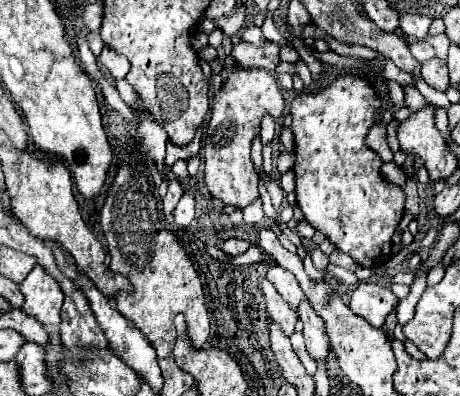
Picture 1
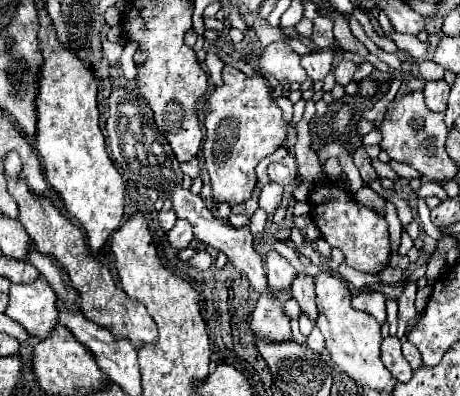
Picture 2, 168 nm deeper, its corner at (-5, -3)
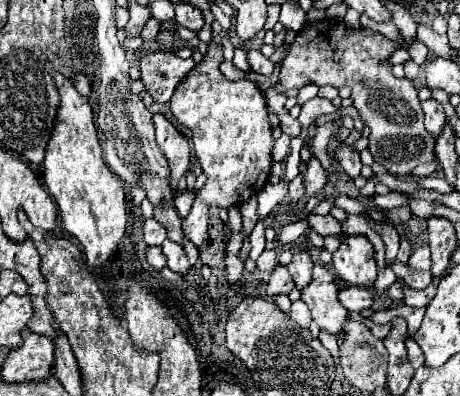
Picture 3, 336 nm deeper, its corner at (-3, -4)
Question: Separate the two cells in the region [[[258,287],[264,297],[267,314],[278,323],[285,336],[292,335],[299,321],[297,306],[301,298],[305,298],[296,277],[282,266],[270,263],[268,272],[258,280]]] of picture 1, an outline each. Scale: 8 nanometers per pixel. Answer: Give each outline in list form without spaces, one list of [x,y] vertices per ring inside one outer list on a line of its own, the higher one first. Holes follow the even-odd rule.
[[[270,263],[265,277],[274,285],[274,288],[280,293],[282,298],[289,303],[291,309],[296,311],[301,298],[305,298],[296,277],[293,277],[292,273],[275,263]]]
[[[260,277],[258,287],[261,296],[264,297],[267,314],[270,314],[273,321],[278,323],[285,336],[292,335],[296,323],[299,321],[297,312],[291,309],[289,303],[276,291],[274,285],[268,281],[267,277]]]

